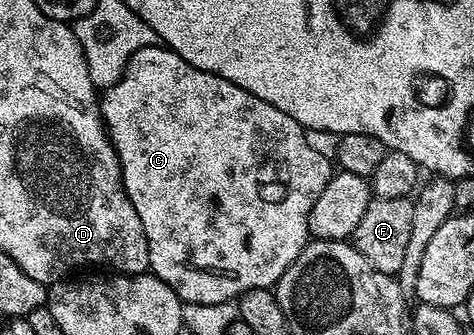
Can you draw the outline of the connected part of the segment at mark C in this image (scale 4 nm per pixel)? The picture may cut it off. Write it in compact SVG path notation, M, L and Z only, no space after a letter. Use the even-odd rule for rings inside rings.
M160 43L147 45L137 51L128 61L120 81L103 90L98 104L104 128L108 131L108 140L112 142L116 155L120 158L120 180L124 182L124 194L130 199L134 211L138 211L138 219L142 219L142 231L146 231L149 270L162 283L169 285L180 296L181 302L190 305L235 302L252 289L272 289L286 267L290 267L290 263L298 259L298 255L308 244L310 211L318 195L326 191L326 183L334 175L333 162L318 155L318 151L314 151L310 143L306 143L304 126L290 119L286 111L278 111L278 107L250 95L250 91L186 63L186 59Z

